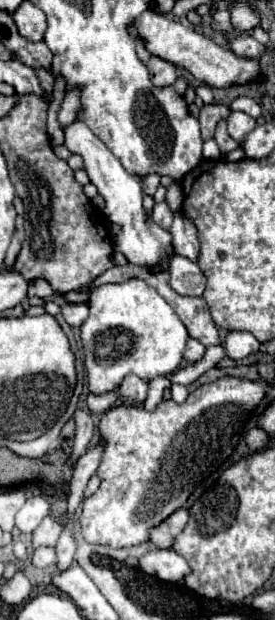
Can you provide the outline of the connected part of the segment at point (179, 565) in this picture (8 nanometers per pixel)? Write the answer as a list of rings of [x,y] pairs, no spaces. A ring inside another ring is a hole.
[[[152,549],[138,559],[138,565],[144,573],[170,583],[180,581],[190,571],[188,563],[172,549]]]

